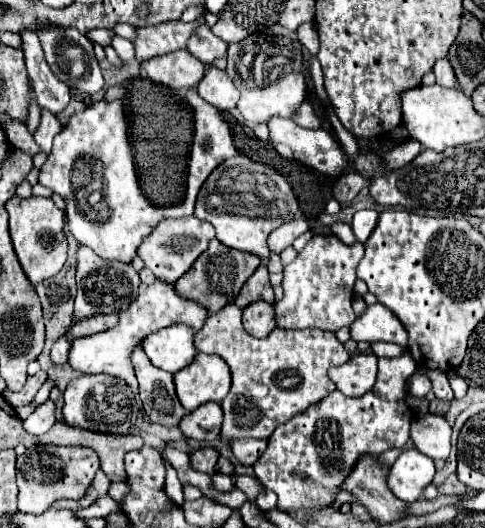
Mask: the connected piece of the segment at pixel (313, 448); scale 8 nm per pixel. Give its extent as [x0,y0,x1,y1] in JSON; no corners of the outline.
[252,352,416,512]

